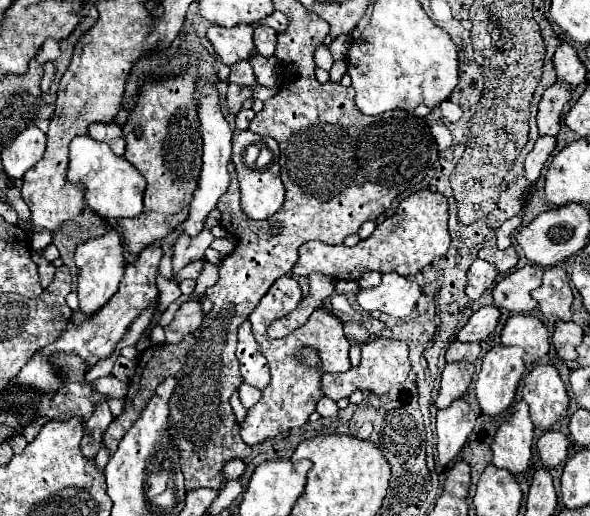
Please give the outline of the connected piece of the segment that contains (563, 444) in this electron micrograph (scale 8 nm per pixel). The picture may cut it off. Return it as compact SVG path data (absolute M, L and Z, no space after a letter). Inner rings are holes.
M546 432L538 438L536 442L538 446L538 454L540 454L540 460L544 464L544 468L552 470L556 466L560 466L566 456L568 456L568 440L562 432Z

